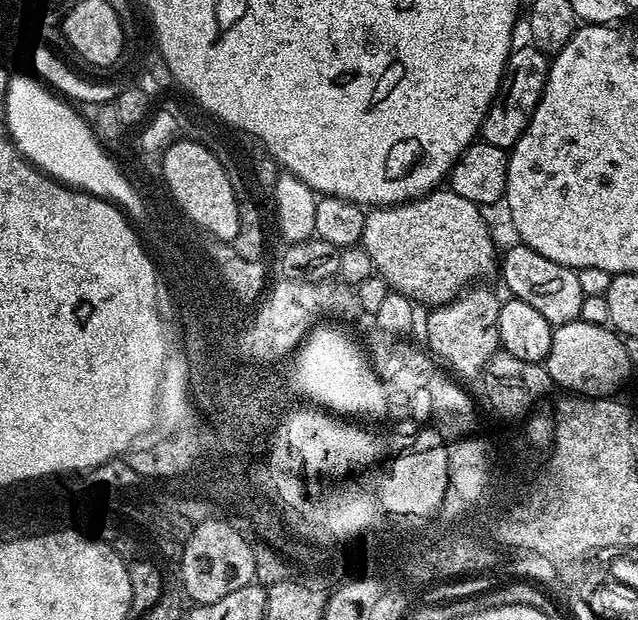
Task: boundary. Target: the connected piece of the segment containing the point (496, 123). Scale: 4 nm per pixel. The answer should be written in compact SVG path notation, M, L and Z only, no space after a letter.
M531 46L513 47L504 67L500 88L496 92L496 97L493 98L486 118L480 127L483 143L505 150L511 150L516 145L518 138L522 138L526 126L530 126L530 118L542 98L544 87L548 81L549 67L550 60L545 53Z

